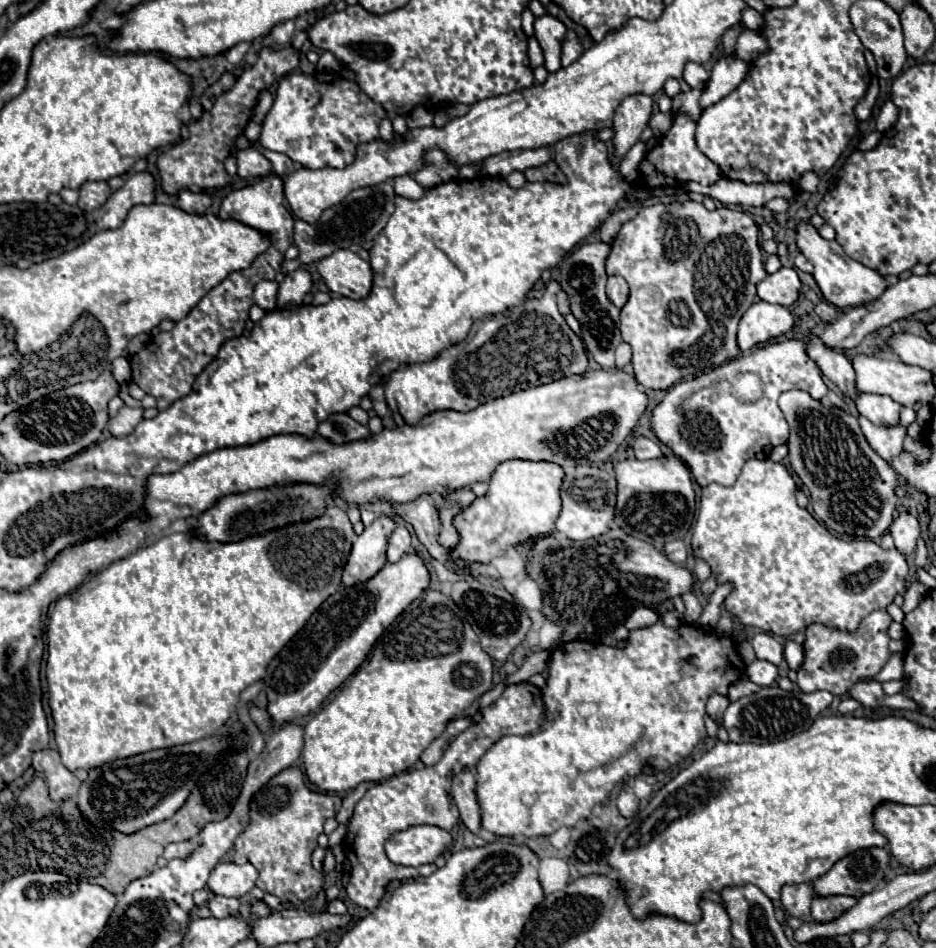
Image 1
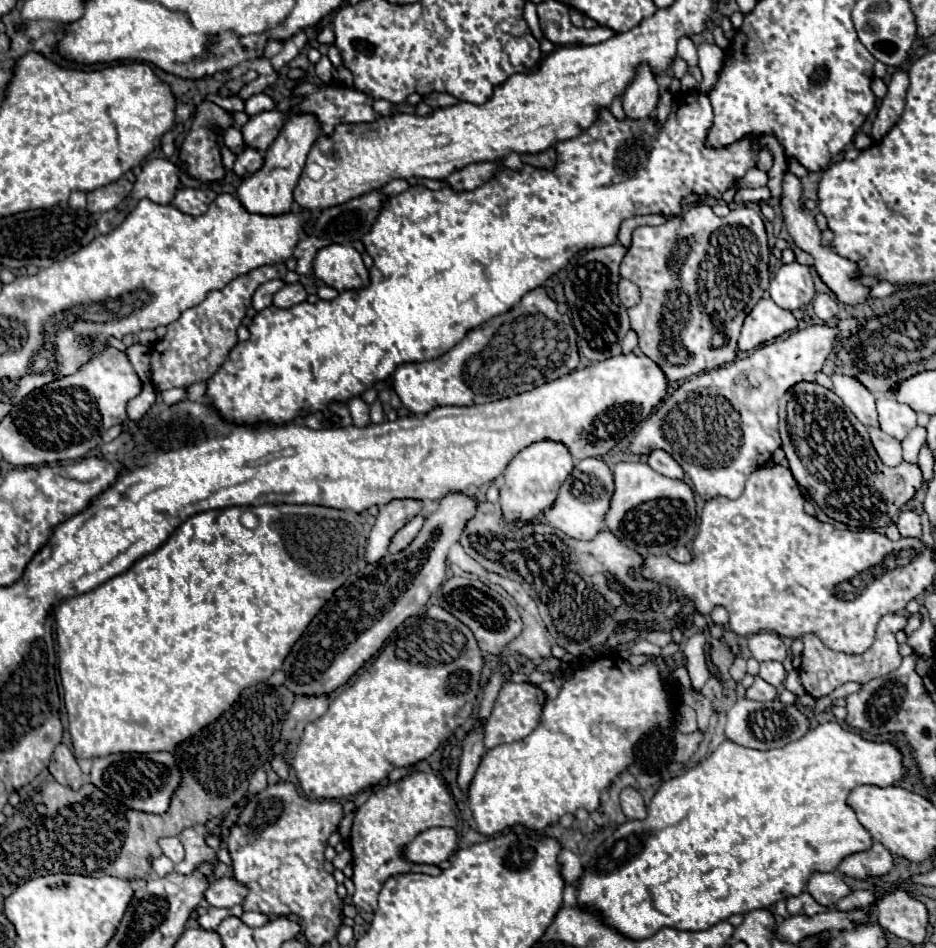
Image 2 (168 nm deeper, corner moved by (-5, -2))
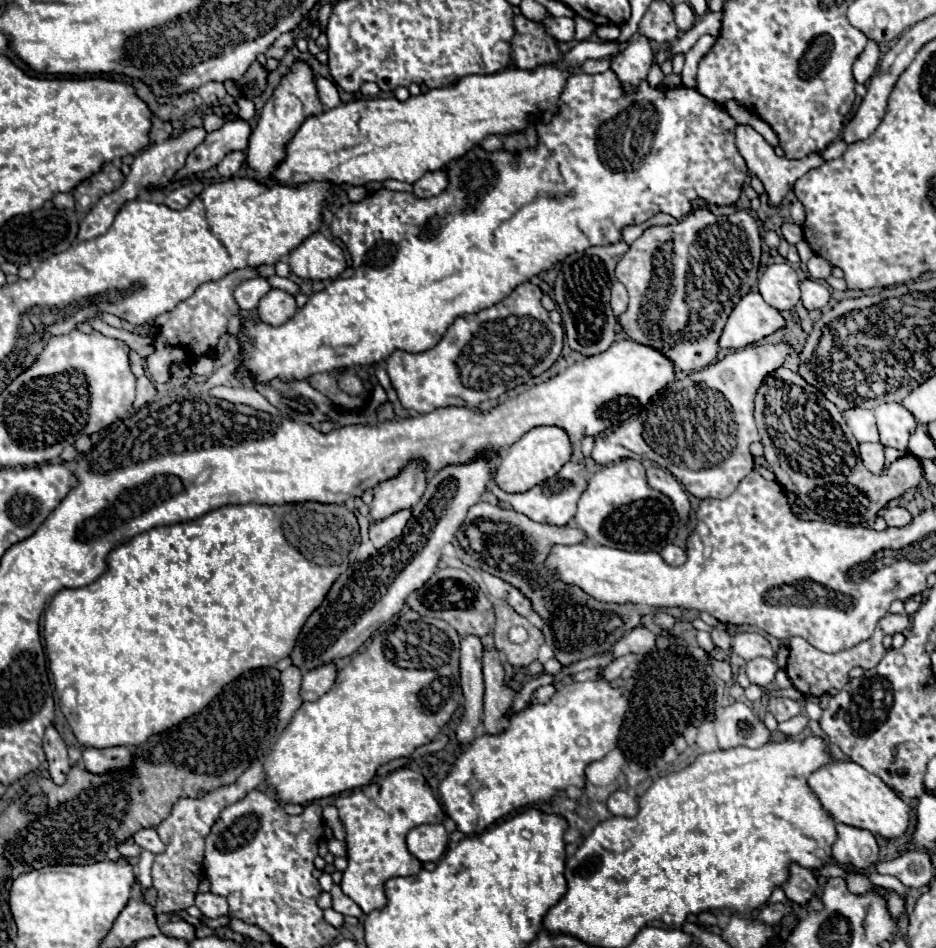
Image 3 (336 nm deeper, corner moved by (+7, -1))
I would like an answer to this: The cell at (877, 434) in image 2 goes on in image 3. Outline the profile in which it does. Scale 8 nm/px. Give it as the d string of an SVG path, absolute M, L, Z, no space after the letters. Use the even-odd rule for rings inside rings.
M860 444L860 458L872 474L878 474L884 466L884 446L882 444Z

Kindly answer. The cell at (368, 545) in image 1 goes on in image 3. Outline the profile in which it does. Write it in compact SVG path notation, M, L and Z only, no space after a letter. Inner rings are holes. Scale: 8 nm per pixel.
M410 460L394 478L384 480L374 488L374 500L370 504L372 522L382 520L402 508L418 504L426 490L426 468L420 460Z

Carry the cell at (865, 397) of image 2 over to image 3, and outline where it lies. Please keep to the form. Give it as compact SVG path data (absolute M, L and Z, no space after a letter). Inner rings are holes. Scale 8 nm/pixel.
M852 408L844 412L844 418L854 434L854 438L862 442L880 442L878 438L878 428L872 410L862 410L862 408Z

